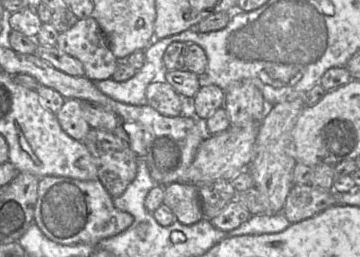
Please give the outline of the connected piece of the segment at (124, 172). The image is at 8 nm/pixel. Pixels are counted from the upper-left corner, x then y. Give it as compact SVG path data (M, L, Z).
M90 129L83 144L97 167L98 180L112 198L122 195L137 174L137 156L112 132Z

